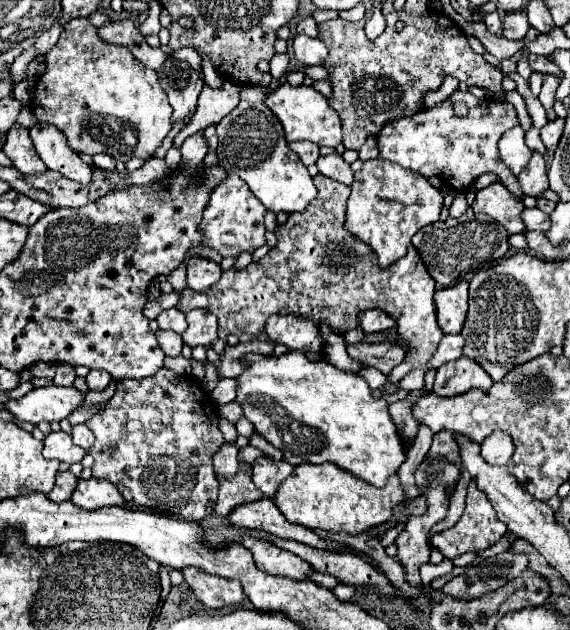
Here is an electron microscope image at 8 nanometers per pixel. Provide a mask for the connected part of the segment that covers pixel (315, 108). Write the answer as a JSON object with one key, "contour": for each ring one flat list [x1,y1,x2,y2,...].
{"contour":[[288,82,280,84,274,92,268,94,266,106,278,116,278,120,284,126,286,140,310,140,318,146,338,146,342,142,342,132,340,132,340,118,334,114,334,108,330,108,328,100,316,92,312,86,290,86]]}

